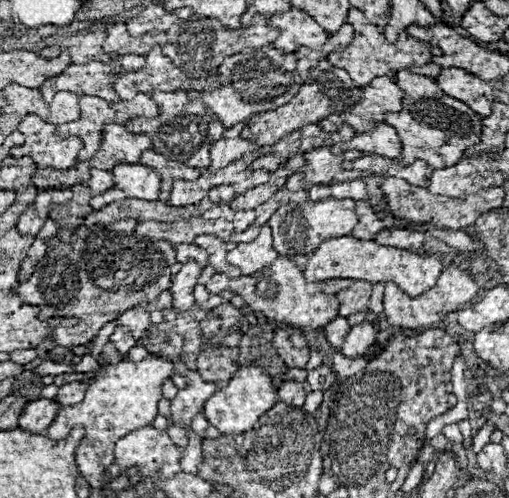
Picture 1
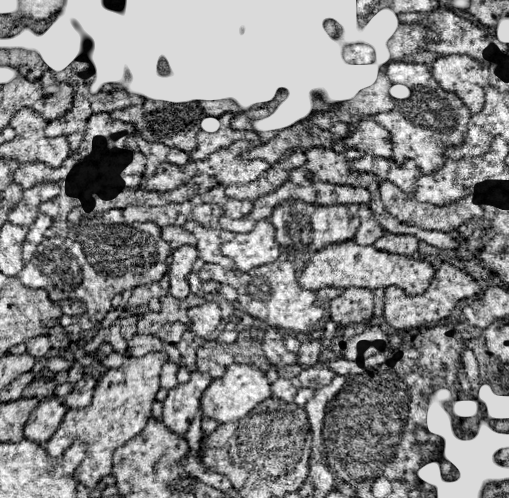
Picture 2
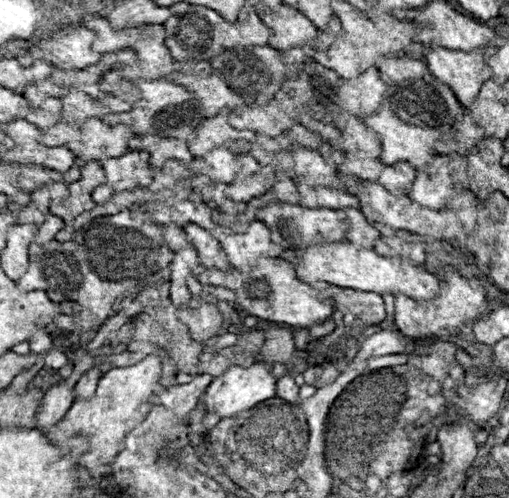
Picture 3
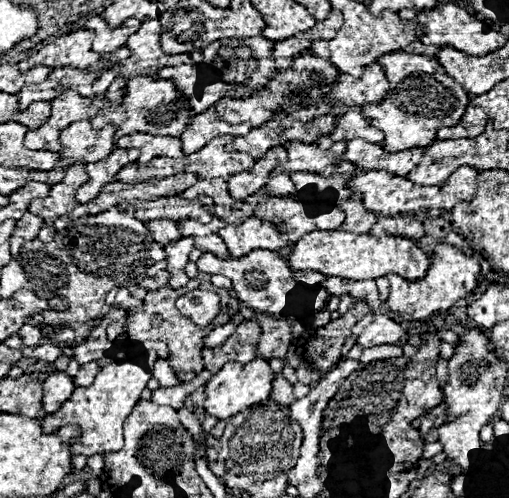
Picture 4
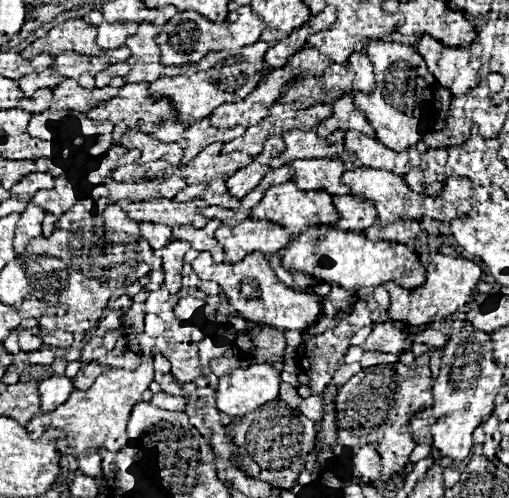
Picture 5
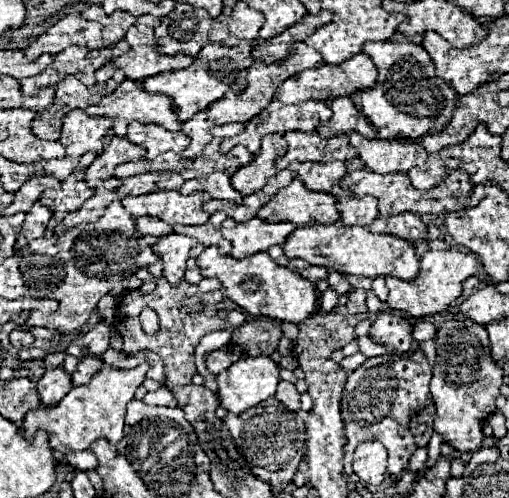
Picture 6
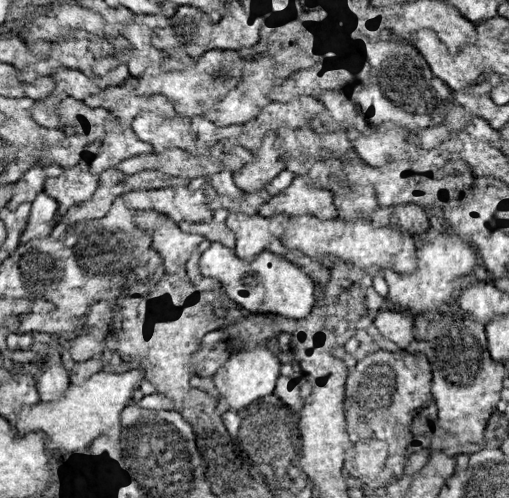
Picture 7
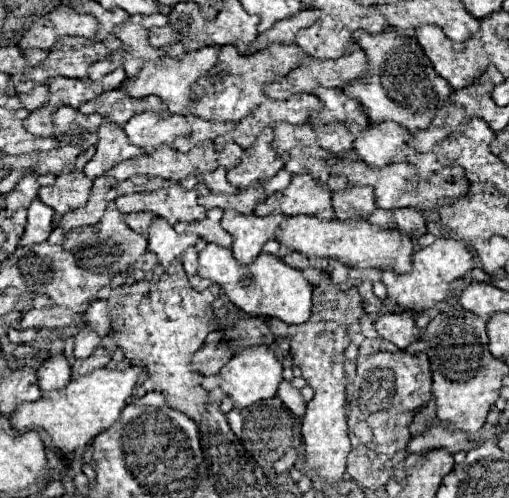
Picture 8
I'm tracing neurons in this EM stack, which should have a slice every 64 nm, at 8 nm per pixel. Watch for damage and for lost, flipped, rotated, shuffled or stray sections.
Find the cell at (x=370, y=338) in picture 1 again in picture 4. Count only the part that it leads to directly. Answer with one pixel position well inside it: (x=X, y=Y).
(x=384, y=331)

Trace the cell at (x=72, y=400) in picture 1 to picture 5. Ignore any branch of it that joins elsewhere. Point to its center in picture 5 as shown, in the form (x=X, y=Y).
(x=85, y=379)

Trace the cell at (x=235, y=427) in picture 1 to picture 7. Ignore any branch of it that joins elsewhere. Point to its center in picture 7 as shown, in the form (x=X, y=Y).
(x=247, y=376)

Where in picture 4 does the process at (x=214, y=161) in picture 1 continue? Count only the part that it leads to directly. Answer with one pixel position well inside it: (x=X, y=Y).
(x=203, y=129)

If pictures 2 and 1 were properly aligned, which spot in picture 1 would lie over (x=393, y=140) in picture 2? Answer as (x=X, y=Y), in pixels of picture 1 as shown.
(x=397, y=137)

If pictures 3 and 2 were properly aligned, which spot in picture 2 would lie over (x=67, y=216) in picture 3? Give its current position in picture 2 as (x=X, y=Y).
(x=56, y=213)

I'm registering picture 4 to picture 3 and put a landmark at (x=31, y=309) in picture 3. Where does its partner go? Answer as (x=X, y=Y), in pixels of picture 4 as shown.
(x=20, y=307)

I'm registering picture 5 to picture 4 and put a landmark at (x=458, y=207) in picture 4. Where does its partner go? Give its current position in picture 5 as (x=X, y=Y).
(x=459, y=226)

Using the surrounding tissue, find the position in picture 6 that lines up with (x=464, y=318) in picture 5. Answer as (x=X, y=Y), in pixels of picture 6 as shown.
(x=459, y=315)

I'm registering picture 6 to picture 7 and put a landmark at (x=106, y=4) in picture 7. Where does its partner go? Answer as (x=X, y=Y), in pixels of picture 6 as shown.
(x=103, y=9)

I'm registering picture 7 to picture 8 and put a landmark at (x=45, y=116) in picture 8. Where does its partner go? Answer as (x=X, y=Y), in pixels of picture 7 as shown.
(x=49, y=106)

